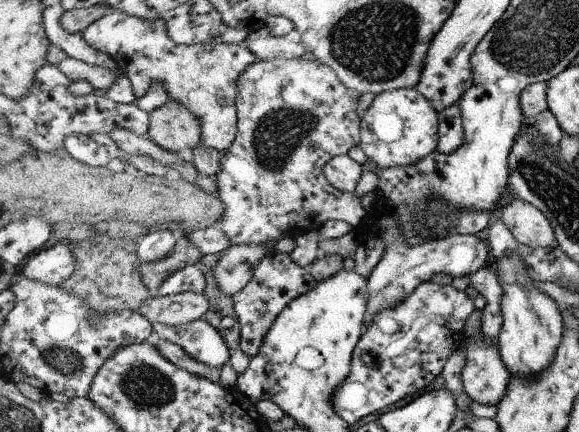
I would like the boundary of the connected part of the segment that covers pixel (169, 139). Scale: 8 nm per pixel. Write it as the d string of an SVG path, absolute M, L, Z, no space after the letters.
M176 100L151 113L148 135L171 152L197 148L201 140L200 119Z

